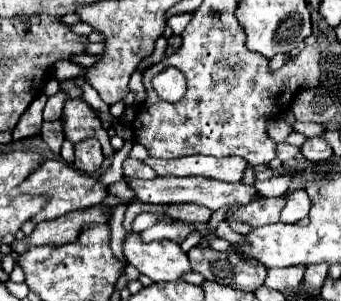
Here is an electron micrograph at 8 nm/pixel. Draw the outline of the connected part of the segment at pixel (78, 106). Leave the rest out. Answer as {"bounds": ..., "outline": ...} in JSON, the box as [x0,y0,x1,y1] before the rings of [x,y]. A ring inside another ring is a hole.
{"bounds":[62,99,114,155],"outline":[[[68,99],[62,109],[62,127],[64,137],[72,143],[78,143],[86,139],[88,135],[94,135],[102,143],[104,155],[114,155],[114,149],[110,145],[110,137],[104,129],[100,129],[100,119],[96,111],[82,99]]]}

